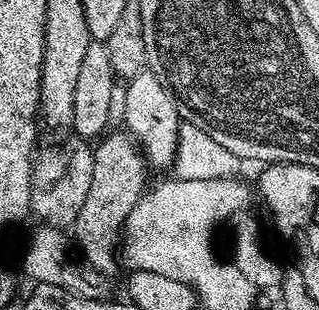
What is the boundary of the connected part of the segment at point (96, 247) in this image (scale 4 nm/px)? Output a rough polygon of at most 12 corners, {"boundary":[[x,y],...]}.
{"boundary":[[129,133],[93,147],[92,188],[72,227],[94,272],[116,258],[148,186]]}

